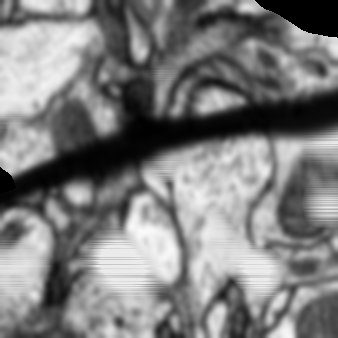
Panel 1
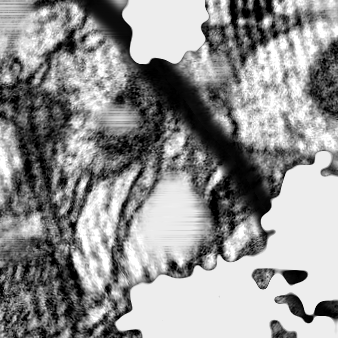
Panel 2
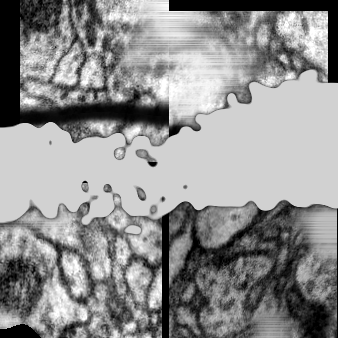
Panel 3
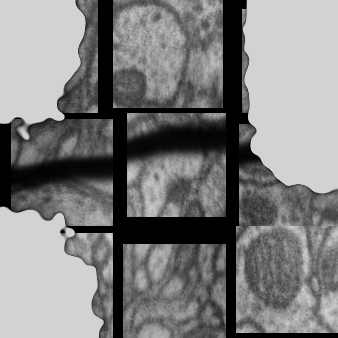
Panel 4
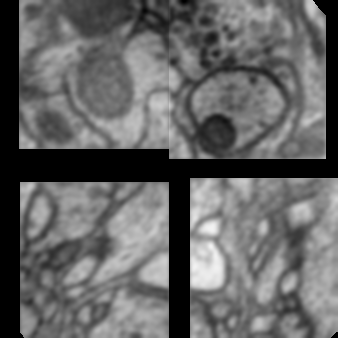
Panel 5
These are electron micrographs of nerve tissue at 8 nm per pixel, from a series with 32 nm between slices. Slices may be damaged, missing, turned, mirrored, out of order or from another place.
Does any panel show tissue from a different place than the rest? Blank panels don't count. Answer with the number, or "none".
2

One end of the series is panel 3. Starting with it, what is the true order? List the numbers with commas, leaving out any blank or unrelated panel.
3, 1, 5, 4

